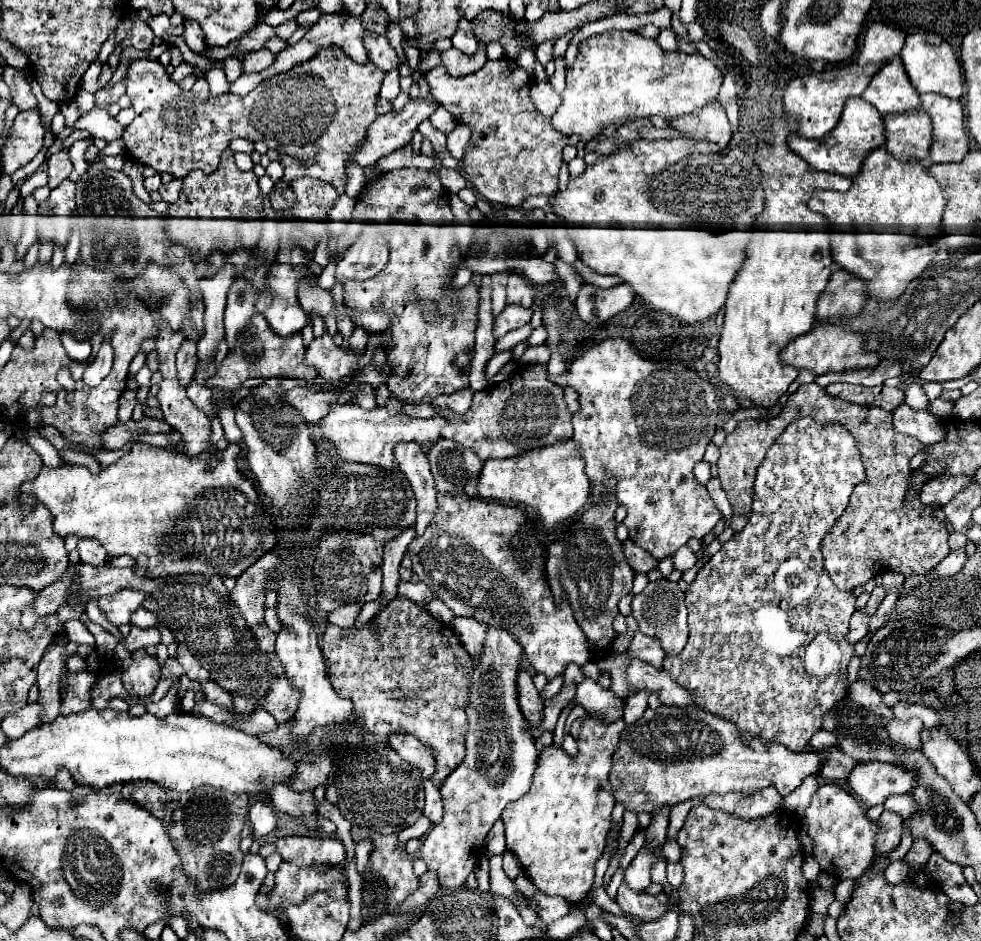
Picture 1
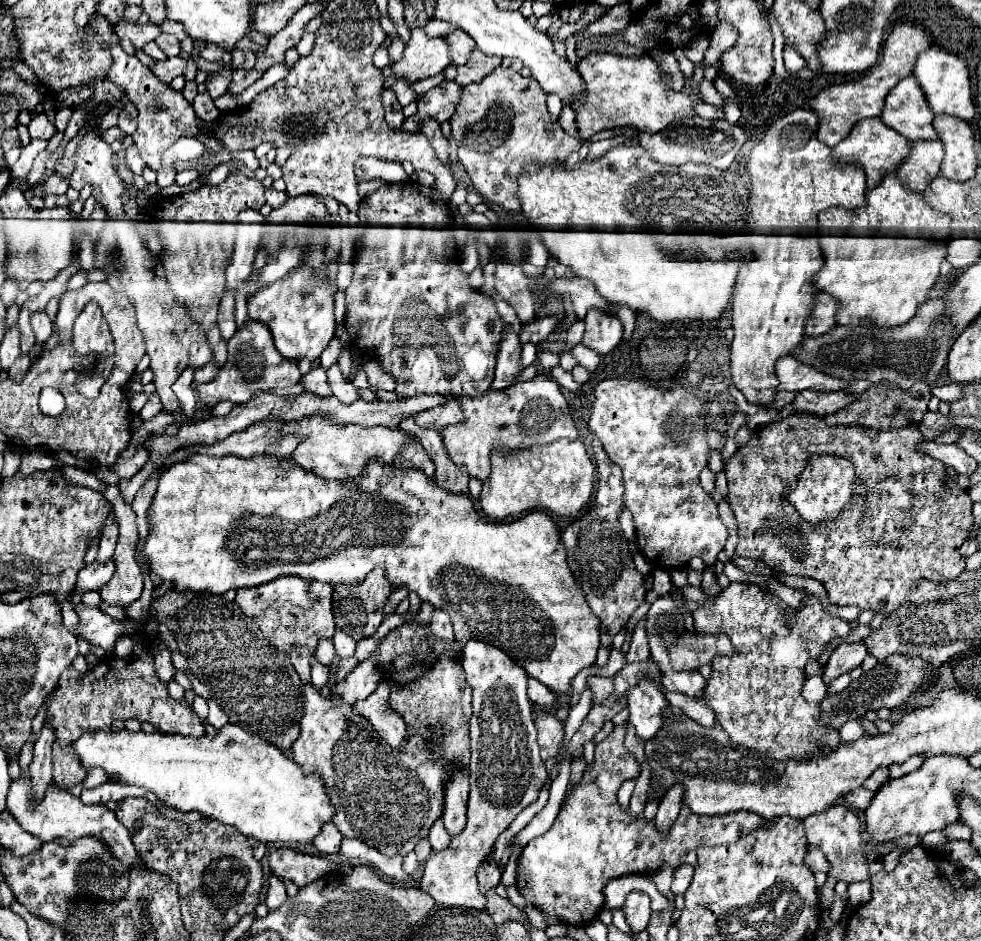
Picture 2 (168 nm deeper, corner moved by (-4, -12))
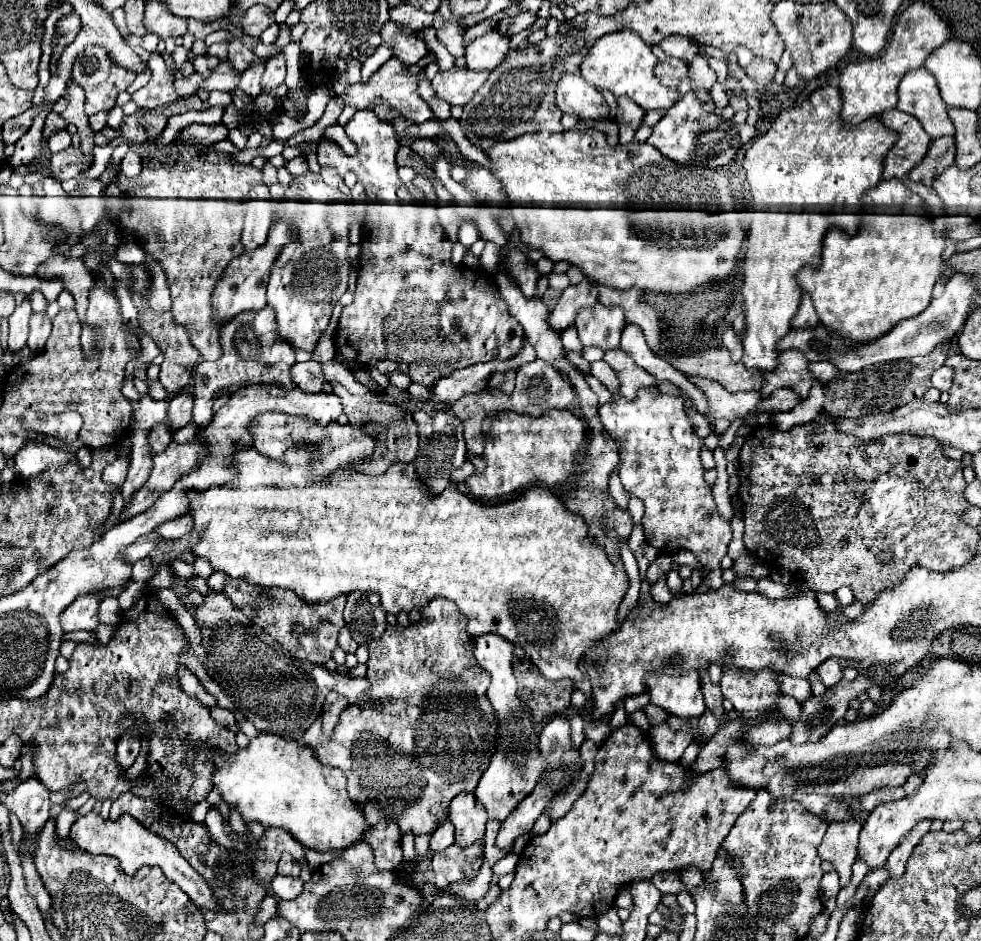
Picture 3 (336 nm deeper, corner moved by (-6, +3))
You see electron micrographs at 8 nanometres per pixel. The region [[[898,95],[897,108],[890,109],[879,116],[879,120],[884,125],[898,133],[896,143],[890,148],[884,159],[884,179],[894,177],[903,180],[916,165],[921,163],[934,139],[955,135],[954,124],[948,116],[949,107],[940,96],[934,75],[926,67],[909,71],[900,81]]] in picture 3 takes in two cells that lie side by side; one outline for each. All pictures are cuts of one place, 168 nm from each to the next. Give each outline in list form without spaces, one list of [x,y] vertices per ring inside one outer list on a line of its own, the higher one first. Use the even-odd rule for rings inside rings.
[[[926,67],[909,71],[898,88],[899,111],[916,117],[932,139],[954,136],[955,128],[948,116],[949,107],[940,96],[937,81]]]
[[[898,108],[882,113],[879,120],[898,133],[896,143],[884,159],[883,178],[903,180],[924,159],[933,139],[916,117]]]

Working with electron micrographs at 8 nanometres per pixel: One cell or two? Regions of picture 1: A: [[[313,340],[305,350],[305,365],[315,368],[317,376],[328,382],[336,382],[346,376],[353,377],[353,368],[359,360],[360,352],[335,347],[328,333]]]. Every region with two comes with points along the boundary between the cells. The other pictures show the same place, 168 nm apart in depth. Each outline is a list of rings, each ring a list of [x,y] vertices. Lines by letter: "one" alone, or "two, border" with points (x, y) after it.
A: one

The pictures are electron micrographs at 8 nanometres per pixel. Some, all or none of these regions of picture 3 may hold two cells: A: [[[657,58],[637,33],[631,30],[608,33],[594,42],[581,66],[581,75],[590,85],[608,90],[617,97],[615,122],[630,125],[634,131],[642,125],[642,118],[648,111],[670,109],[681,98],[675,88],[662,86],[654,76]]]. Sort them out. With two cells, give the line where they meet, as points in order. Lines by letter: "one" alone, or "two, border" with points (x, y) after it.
A: two, border (617, 98), (620, 95), (626, 95), (646, 112)

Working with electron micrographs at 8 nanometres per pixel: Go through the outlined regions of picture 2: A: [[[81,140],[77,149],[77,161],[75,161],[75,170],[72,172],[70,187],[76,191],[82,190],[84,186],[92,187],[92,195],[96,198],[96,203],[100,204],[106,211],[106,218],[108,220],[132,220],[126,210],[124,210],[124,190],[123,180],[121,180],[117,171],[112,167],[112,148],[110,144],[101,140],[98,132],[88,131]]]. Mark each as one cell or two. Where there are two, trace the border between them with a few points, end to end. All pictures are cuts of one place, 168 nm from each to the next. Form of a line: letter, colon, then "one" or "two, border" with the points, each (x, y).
A: one

